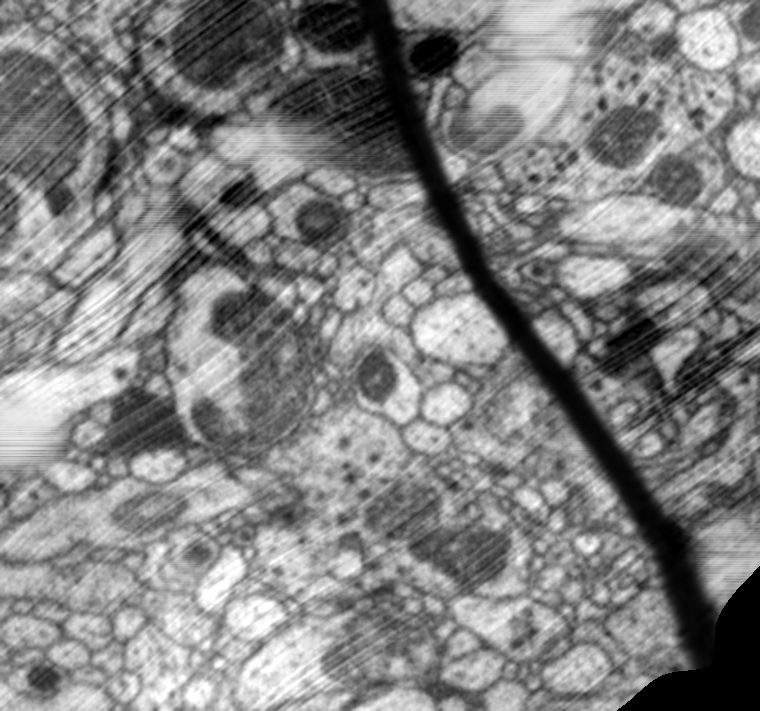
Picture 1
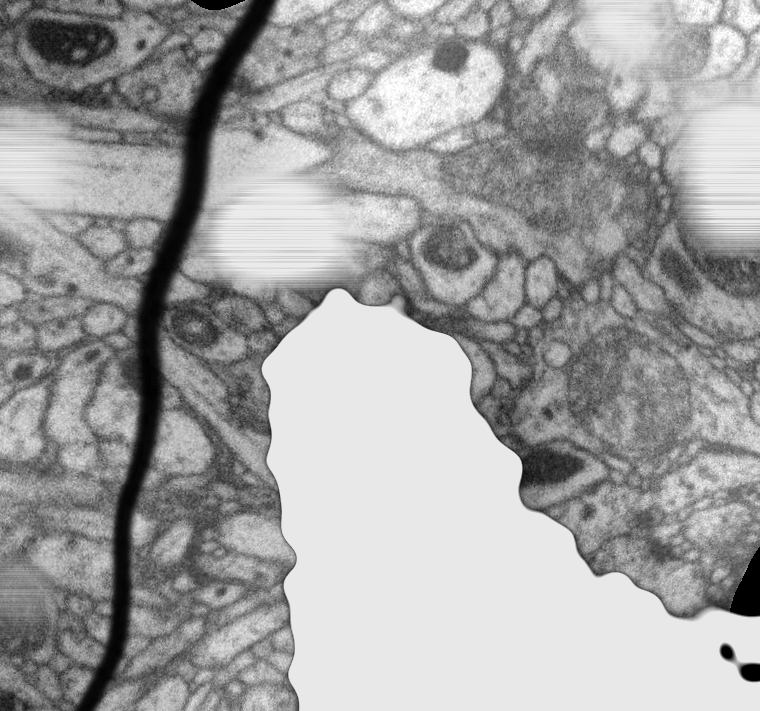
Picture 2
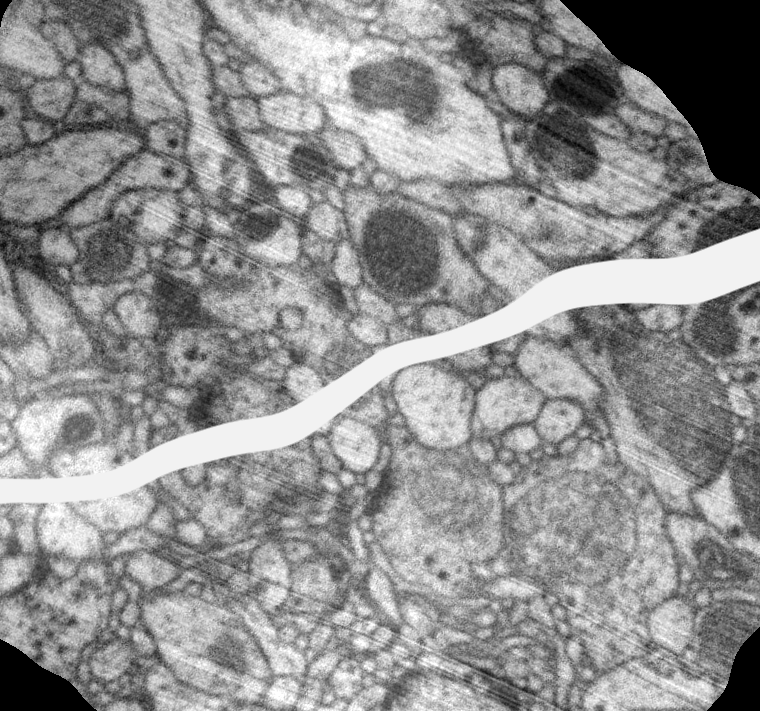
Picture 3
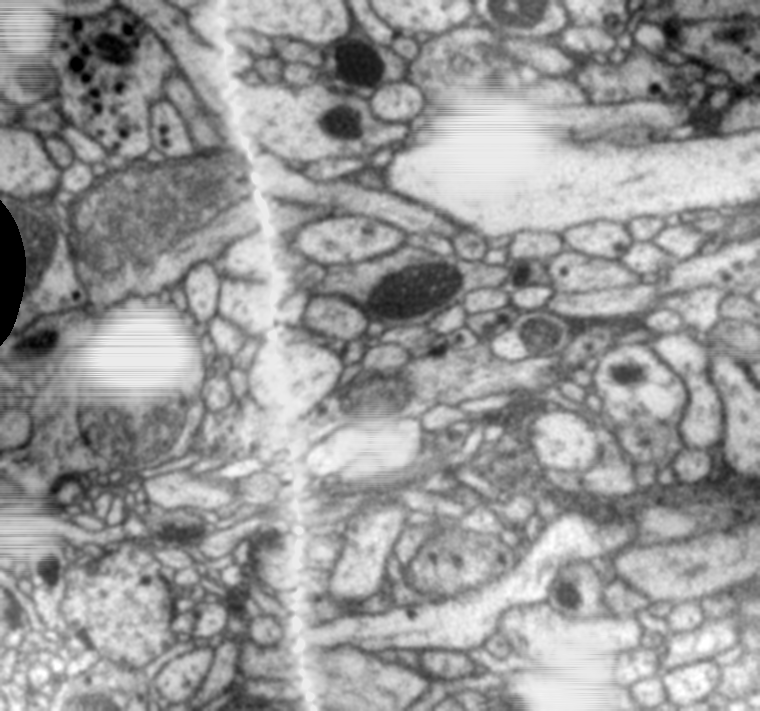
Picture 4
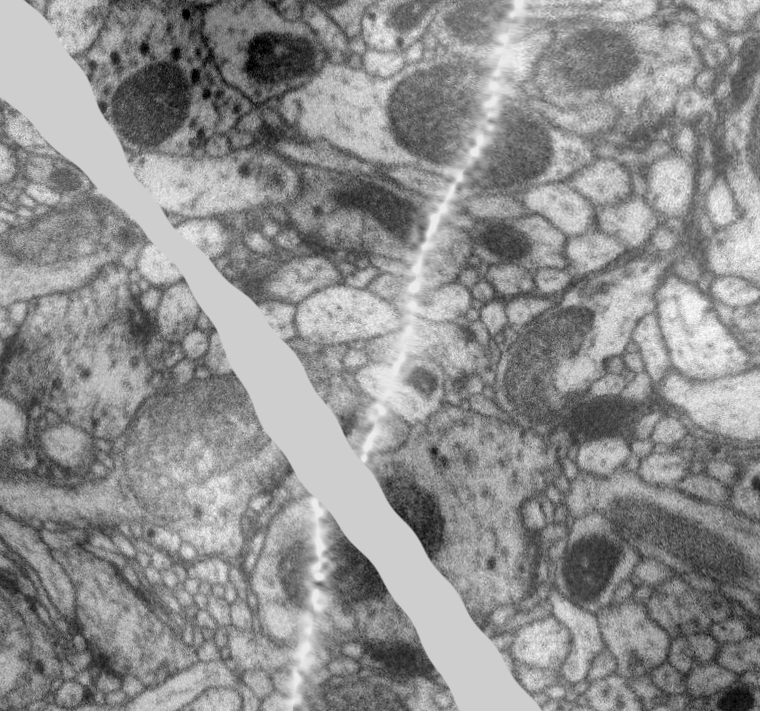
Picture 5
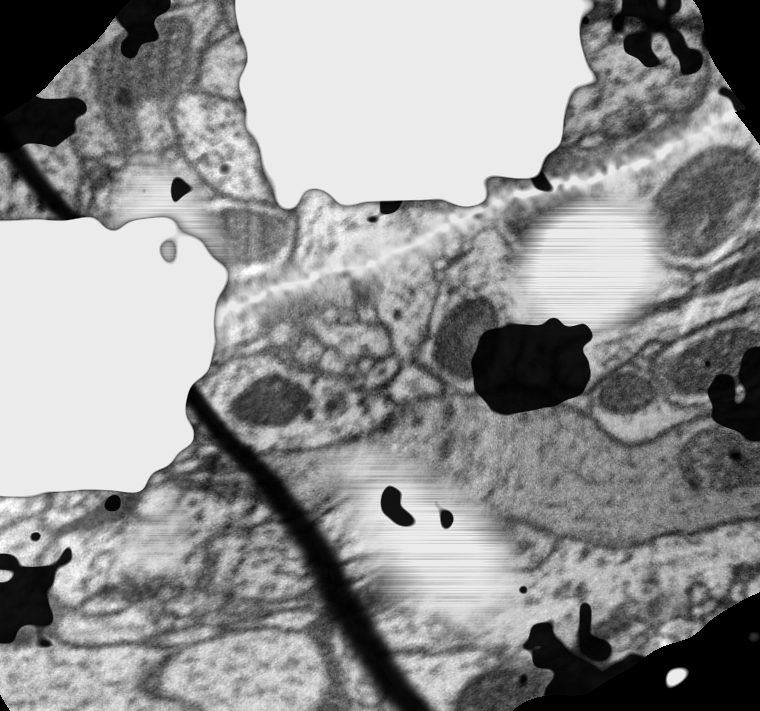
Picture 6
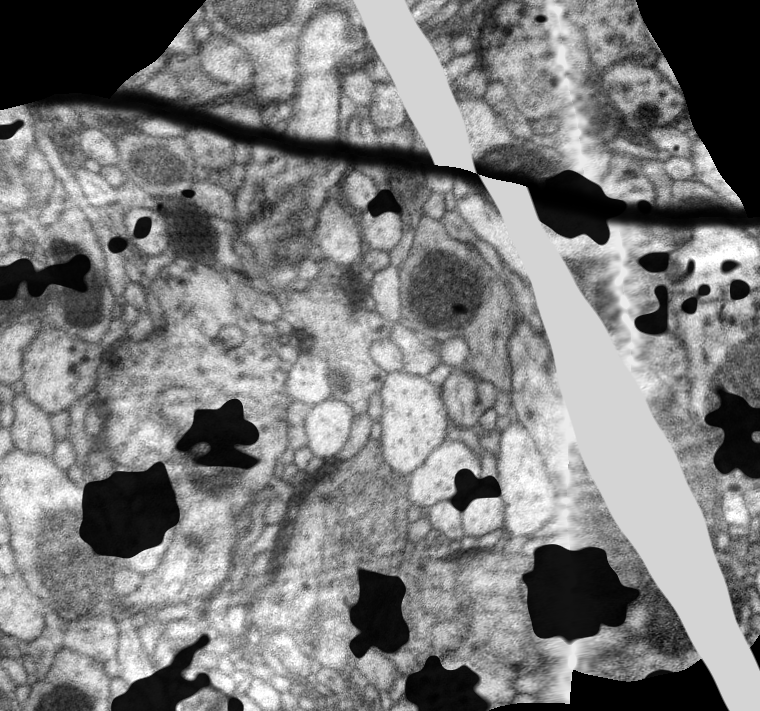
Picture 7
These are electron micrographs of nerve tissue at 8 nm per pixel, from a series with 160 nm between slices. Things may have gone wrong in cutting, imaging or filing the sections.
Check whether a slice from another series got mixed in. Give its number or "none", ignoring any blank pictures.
6

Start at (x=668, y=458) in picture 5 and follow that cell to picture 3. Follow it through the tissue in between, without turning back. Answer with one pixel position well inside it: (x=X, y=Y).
(x=92, y=303)

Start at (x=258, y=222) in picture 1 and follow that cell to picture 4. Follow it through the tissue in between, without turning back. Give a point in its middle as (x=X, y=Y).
(x=644, y=257)

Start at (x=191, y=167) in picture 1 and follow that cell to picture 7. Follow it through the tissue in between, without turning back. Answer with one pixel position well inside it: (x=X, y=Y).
(x=362, y=137)

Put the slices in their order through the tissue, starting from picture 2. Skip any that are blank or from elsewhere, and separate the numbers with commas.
2, 4, 3, 7, 5, 1

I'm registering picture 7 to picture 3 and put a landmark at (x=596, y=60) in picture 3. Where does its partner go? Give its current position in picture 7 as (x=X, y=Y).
(x=707, y=190)

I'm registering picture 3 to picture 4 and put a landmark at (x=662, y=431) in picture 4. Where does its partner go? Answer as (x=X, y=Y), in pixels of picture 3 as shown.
(x=95, y=238)

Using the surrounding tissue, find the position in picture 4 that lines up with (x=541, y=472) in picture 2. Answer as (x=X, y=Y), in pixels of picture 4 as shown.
(x=206, y=480)

